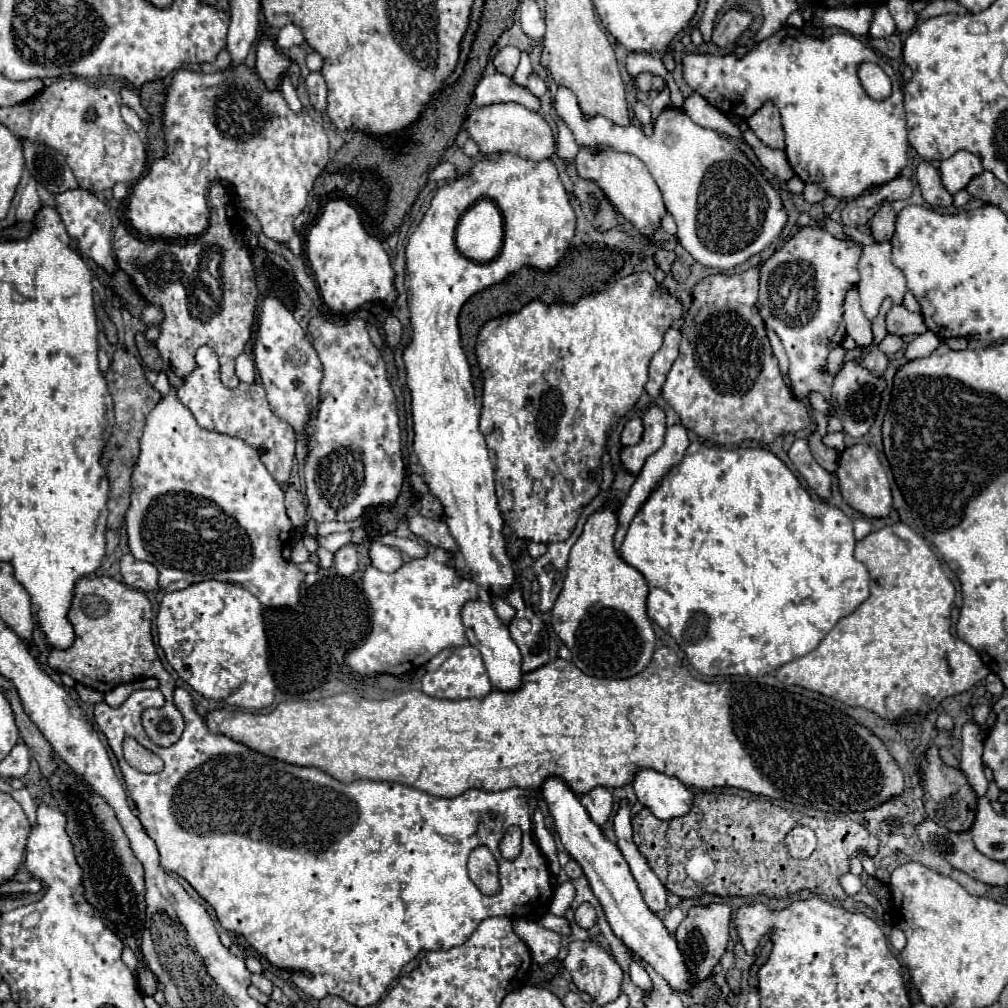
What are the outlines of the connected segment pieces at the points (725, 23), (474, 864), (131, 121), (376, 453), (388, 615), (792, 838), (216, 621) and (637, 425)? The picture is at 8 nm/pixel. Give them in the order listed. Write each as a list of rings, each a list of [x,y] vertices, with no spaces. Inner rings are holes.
[[[731,9],[721,17],[721,21],[715,25],[713,31],[713,45],[717,49],[723,49],[737,41],[737,37],[745,31],[745,27],[751,23],[751,15],[739,9]]]
[[[479,846],[477,849],[471,851],[467,869],[469,869],[471,881],[473,881],[485,895],[495,895],[495,893],[499,891],[497,862],[485,846]]]
[[[121,105],[121,117],[123,117],[123,121],[125,121],[129,127],[133,127],[137,133],[145,127],[145,125],[141,123],[141,119],[137,117],[137,113],[135,113],[133,109],[129,109],[127,105]]]
[[[317,315],[309,321],[309,335],[313,339],[313,347],[323,363],[323,379],[319,387],[319,403],[313,411],[309,427],[313,427],[309,435],[307,427],[307,457],[305,457],[305,485],[307,485],[307,511],[305,525],[301,533],[307,535],[307,523],[325,523],[325,521],[355,521],[363,517],[367,507],[387,507],[391,509],[397,503],[397,497],[403,487],[405,467],[401,457],[401,429],[399,429],[399,413],[393,389],[387,379],[385,361],[379,349],[373,347],[367,331],[367,323],[363,319],[351,319],[343,325],[329,323],[325,317]]]
[[[429,547],[425,559],[413,559],[395,573],[367,567],[363,575],[363,593],[373,611],[373,625],[367,641],[347,655],[347,663],[355,673],[401,675],[425,665],[447,647],[467,645],[461,607],[469,599],[477,599],[479,593],[477,585],[461,579],[451,565],[453,557],[447,551]]]
[[[795,827],[793,831],[789,831],[785,841],[787,841],[789,855],[797,859],[808,858],[817,846],[817,837],[809,827]]]
[[[201,581],[201,583],[193,583],[191,587],[187,589],[181,589],[181,591],[173,591],[173,593],[167,593],[159,605],[159,613],[157,613],[157,633],[159,633],[159,645],[167,657],[167,661],[171,663],[171,667],[177,671],[177,675],[187,683],[191,685],[197,693],[201,693],[203,697],[207,699],[215,699],[215,701],[225,701],[227,705],[237,705],[237,707],[243,707],[243,709],[237,709],[237,711],[246,711],[246,709],[266,709],[257,713],[271,713],[267,707],[273,703],[273,697],[275,697],[275,681],[273,681],[273,675],[269,671],[269,659],[267,659],[267,635],[265,635],[265,625],[263,625],[263,611],[261,611],[261,603],[255,595],[251,595],[247,589],[243,589],[241,585],[235,585],[235,583],[223,583],[223,581]]]
[[[639,417],[629,419],[621,431],[621,445],[637,445],[641,441],[641,433],[643,433],[641,419]]]

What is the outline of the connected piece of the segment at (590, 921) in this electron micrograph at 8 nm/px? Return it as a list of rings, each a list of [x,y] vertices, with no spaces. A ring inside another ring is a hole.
[[[583,903],[579,905],[579,909],[575,911],[575,923],[581,927],[581,929],[591,929],[595,925],[595,909],[589,905],[589,903]]]

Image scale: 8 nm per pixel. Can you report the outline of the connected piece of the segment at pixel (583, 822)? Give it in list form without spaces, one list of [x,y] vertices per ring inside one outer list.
[[[549,777],[543,783],[541,795],[549,803],[549,813],[557,825],[557,833],[561,837],[563,847],[567,849],[571,859],[575,859],[581,865],[587,877],[587,883],[593,895],[597,897],[597,901],[601,903],[607,923],[615,933],[615,937],[621,939],[639,959],[649,963],[659,975],[663,975],[663,979],[667,979],[667,983],[671,983],[675,991],[689,991],[693,987],[693,975],[691,971],[687,971],[683,951],[679,951],[675,937],[667,931],[663,921],[645,905],[619,847],[611,843],[601,833],[601,829],[591,821],[585,807],[579,803],[579,797],[567,787],[565,781],[557,777]]]

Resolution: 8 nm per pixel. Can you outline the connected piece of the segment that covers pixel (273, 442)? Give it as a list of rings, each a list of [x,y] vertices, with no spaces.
[[[199,347],[195,353],[197,367],[183,379],[183,385],[177,389],[179,401],[193,413],[195,421],[209,431],[219,431],[243,439],[247,445],[255,447],[261,455],[261,461],[271,471],[271,477],[285,487],[289,483],[293,457],[295,457],[295,429],[281,421],[267,403],[267,393],[261,383],[239,383],[237,389],[229,389],[219,379],[219,359],[211,347]]]

